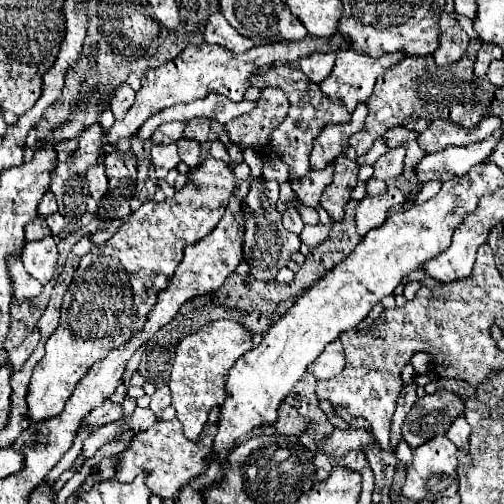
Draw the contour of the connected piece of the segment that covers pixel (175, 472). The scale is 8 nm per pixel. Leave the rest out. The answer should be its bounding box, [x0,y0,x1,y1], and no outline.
[111,419,213,501]

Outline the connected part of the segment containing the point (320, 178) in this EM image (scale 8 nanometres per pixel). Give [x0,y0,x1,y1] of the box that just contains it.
[291,163,333,207]

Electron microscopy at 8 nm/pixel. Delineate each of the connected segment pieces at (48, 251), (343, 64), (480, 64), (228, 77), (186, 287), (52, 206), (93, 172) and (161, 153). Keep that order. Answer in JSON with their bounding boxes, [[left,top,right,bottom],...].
[[21,237,57,285],[319,49,404,113],[475,43,501,77],[105,33,343,145],[143,195,245,331],[39,191,58,215],[87,163,109,201],[151,143,179,179]]

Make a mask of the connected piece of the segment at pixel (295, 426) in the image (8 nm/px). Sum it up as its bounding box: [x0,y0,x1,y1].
[271,405,307,435]

